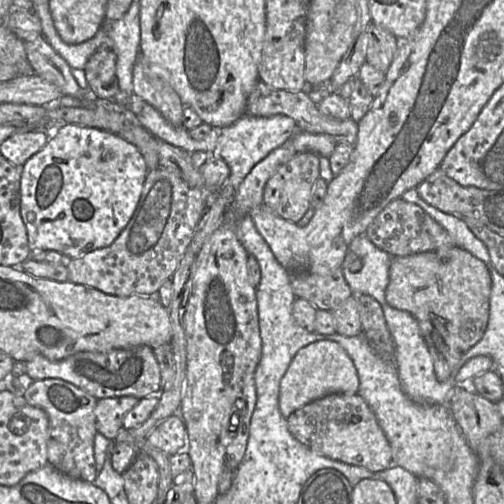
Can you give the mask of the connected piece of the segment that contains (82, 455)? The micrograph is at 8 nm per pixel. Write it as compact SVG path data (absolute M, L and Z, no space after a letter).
M59 378L34 380L23 394L27 402L43 409L49 418L47 454L49 464L63 474L89 483L95 481L94 437L98 433L95 420L95 397Z

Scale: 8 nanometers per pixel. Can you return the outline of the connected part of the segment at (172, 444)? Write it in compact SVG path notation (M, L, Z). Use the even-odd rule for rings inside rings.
M175 414L160 422L148 434L146 441L168 456L188 451L184 422Z

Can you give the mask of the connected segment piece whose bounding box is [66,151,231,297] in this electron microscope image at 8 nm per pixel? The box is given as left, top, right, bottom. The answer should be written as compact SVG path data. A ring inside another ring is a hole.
M197 151L191 154L193 165L203 178L203 189L190 187L179 175L163 167L148 171L137 207L117 239L108 247L66 261L71 282L119 297L156 296L163 283L169 280L178 268L211 198L231 178L228 164L219 155L211 151Z

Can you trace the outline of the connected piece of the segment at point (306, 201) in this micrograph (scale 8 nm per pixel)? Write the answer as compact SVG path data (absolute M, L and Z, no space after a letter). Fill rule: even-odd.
M311 152L297 153L282 164L265 184L263 205L282 218L297 223L310 208L314 185L319 177L320 157Z

